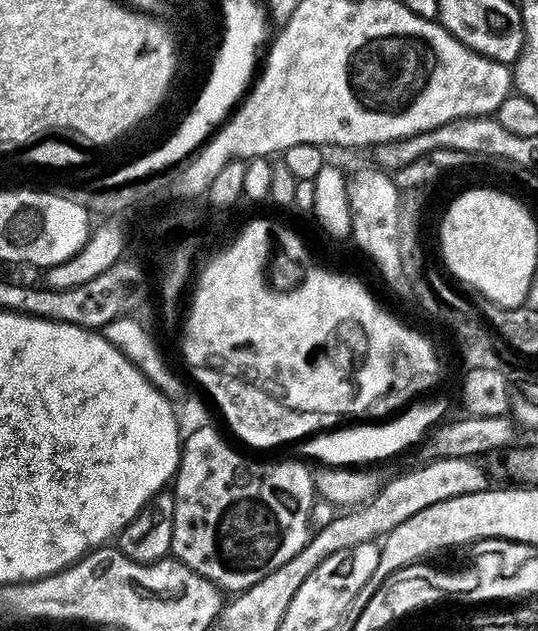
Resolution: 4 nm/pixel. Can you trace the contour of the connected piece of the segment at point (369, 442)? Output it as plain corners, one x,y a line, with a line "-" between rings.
433,399
410,404
404,411
396,414
397,421
389,421
386,425
353,423
350,424
353,425
350,429
338,427
332,431
318,433
300,446
300,449
302,448
300,456
310,462
318,461
318,466
334,469
377,467
380,461
389,461
392,457
407,452
412,445
420,446
446,420
444,403
429,400

